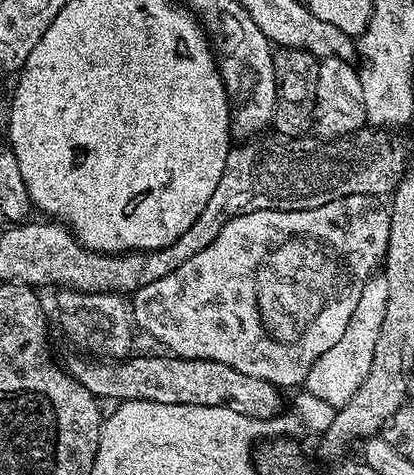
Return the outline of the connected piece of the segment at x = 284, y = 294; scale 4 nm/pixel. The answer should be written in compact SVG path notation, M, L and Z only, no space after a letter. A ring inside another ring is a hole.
M371 194L343 196L339 200L331 200L331 204L323 204L323 208L307 208L306 210L260 210L235 216L227 224L223 224L223 232L203 248L187 264L175 268L163 280L155 280L155 284L147 284L147 288L139 288L131 298L133 321L138 331L146 330L157 342L162 342L170 355L179 358L198 358L199 360L215 360L219 364L227 364L239 372L247 372L247 376L259 376L259 380L267 380L272 386L300 387L305 381L307 372L311 372L311 364L332 348L339 341L339 336L347 329L351 320L351 312L355 312L355 304L359 304L359 296L363 296L363 284L382 269L385 254L388 252L388 230L390 211L380 206L378 199Z

